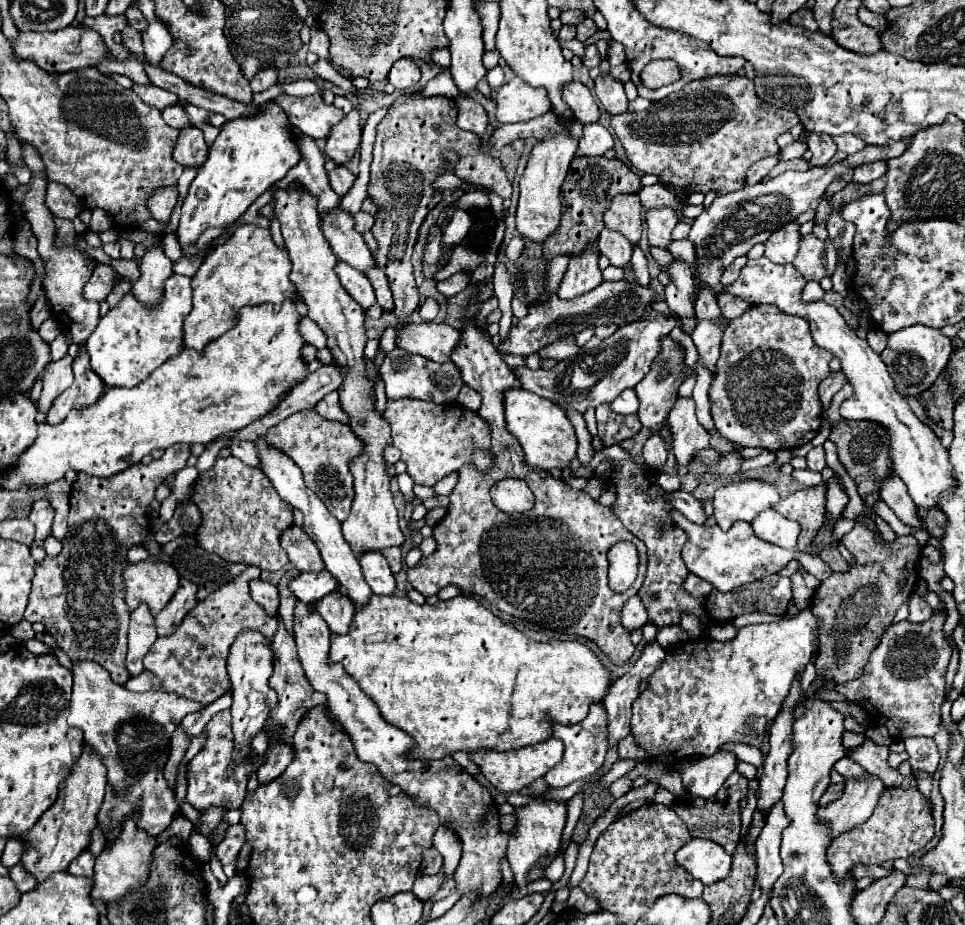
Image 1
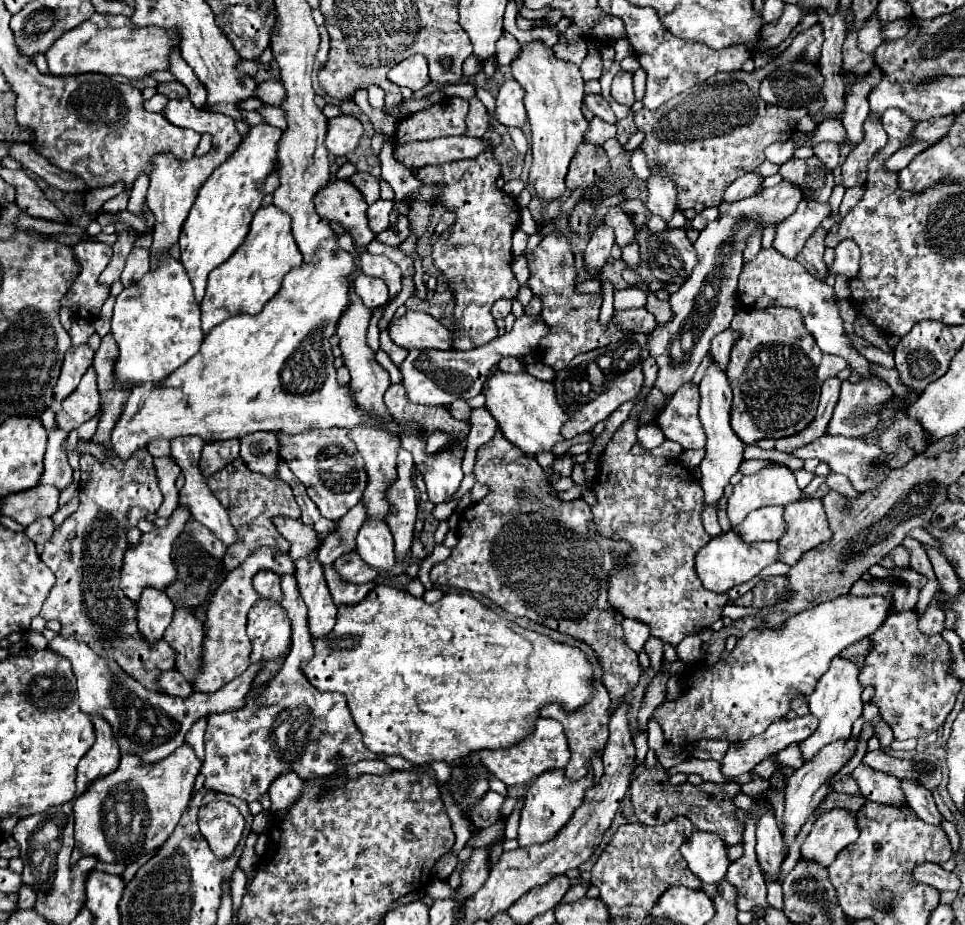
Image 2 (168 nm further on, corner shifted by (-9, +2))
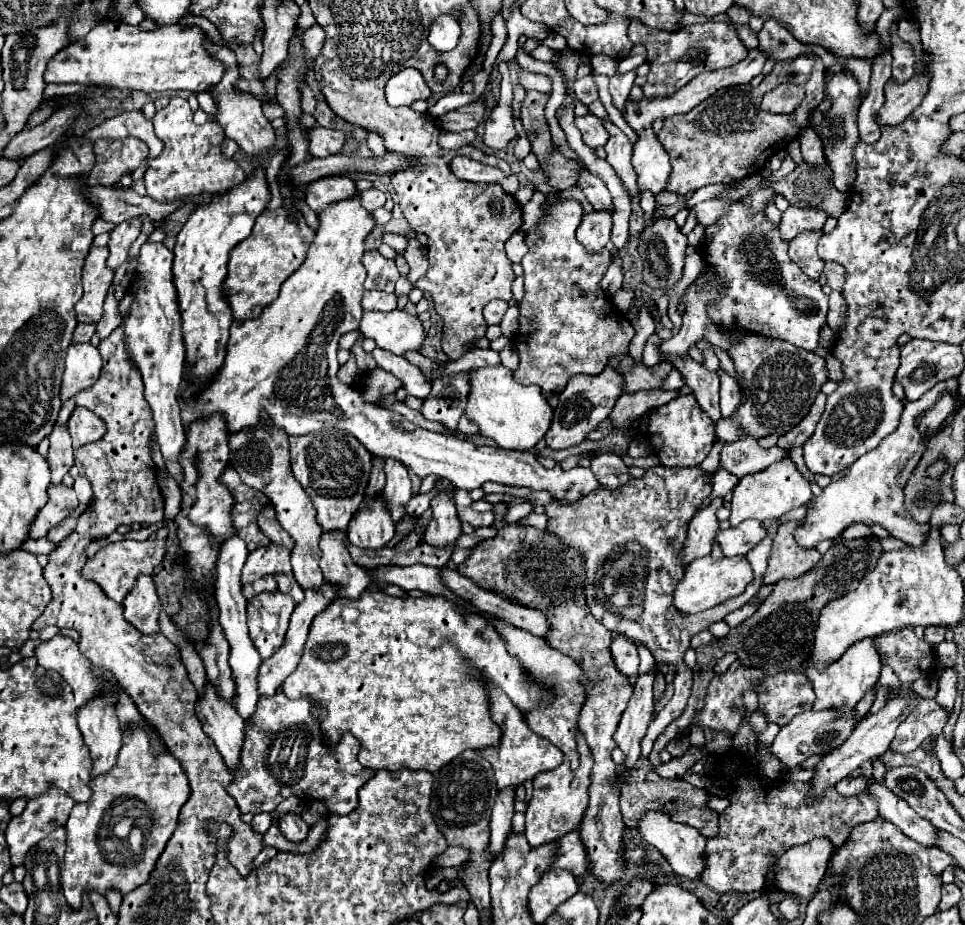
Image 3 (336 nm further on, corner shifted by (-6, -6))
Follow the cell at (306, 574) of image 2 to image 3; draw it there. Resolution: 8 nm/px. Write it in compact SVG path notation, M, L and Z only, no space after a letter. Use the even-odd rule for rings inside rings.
M244 429L244 433L236 433L230 437L230 467L234 467L240 475L240 479L262 491L270 503L274 505L276 509L276 517L280 521L280 525L292 535L292 539L296 541L296 547L292 549L292 571L294 571L294 577L298 581L298 585L306 591L320 591L322 583L324 583L324 577L320 573L320 537L322 537L322 529L320 525L316 523L316 513L312 509L312 503L308 501L302 485L292 477L292 469L290 469L290 453L288 453L288 435L286 433L268 433L266 429Z

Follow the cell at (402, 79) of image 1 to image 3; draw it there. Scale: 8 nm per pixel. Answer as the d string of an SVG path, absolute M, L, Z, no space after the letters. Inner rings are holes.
M412 67L396 73L386 83L386 101L392 107L412 105L412 101L428 99L430 95L432 95L432 91L428 89L422 73Z

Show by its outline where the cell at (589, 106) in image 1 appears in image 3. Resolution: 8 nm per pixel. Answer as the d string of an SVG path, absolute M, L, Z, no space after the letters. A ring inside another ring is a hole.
M602 119L602 125L606 127L606 131L608 131L608 135L610 135L608 143L604 145L604 149L606 149L606 153L608 153L608 155L606 155L606 161L616 169L618 177L622 179L622 183L624 183L624 187L628 189L630 195L640 193L640 191L636 189L636 171L632 169L632 163L630 163L632 145L630 145L628 137L626 137L612 121L608 121L608 119Z

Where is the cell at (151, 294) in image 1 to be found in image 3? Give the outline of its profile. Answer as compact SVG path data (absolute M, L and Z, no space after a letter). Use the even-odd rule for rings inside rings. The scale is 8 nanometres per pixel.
M174 97L168 107L156 111L152 123L158 139L164 141L164 151L146 169L144 175L146 191L148 197L158 203L182 201L182 205L176 211L172 211L158 223L158 227L166 233L166 237L176 237L184 227L184 223L188 221L192 209L196 209L196 201L200 199L200 195L222 193L224 189L230 189L232 185L244 181L246 175L234 159L224 157L222 153L224 131L220 129L220 125L214 125L214 121L196 125L192 121L192 109L186 99Z

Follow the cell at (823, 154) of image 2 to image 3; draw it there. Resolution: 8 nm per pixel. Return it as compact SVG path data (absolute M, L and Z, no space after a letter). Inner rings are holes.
M804 129L804 133L800 135L802 141L802 157L806 163L812 165L826 165L826 157L824 157L824 147L822 147L822 139L816 135L814 129Z

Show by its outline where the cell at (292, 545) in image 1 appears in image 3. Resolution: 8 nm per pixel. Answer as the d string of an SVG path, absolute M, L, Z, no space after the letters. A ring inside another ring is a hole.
M268 505L268 507L258 515L258 525L260 525L260 529L264 531L264 535L266 535L272 543L282 545L282 547L286 547L286 549L292 549L292 547L294 547L292 537L290 537L290 535L282 529L282 525L278 523L276 511L274 511L272 505Z

